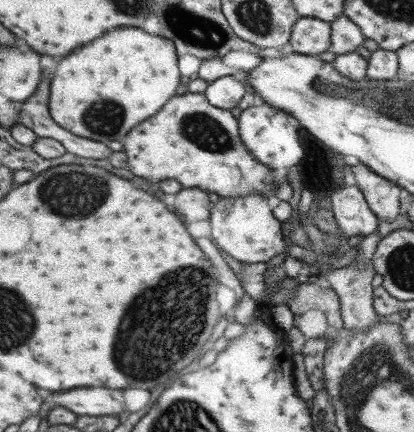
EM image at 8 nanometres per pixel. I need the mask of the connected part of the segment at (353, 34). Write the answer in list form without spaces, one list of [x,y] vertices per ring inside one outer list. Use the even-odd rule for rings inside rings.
[[[341,16],[331,23],[330,51],[335,55],[356,53],[359,46],[364,44],[361,28],[347,16]]]

